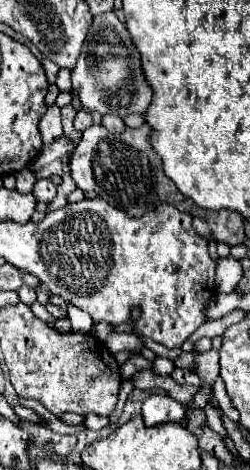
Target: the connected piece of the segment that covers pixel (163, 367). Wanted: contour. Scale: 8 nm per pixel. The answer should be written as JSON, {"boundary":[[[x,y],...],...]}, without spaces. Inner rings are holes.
{"boundary":[[[157,357],[157,359],[153,361],[153,371],[155,371],[155,373],[159,373],[159,375],[169,375],[173,369],[175,369],[175,365],[173,365],[173,361],[171,361],[171,359]]]}

